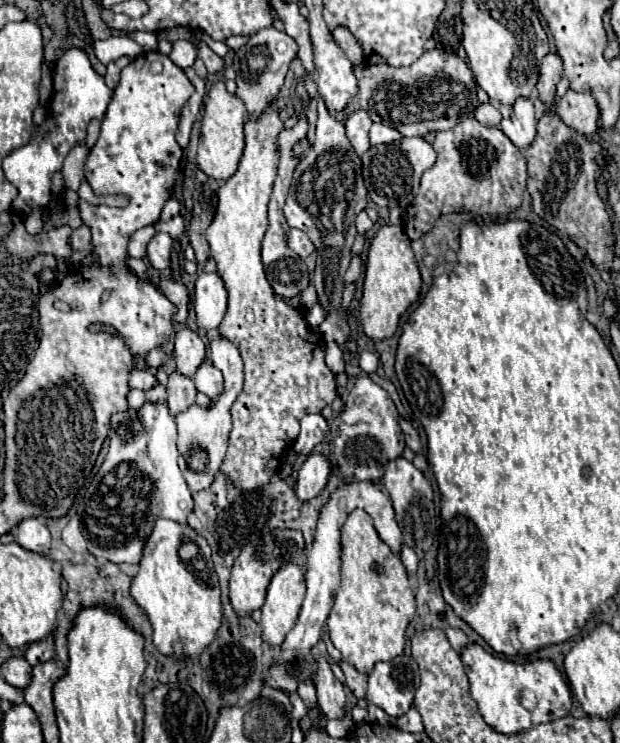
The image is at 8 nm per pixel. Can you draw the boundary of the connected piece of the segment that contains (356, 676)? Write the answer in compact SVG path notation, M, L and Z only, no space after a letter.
M341 659L341 663L339 663L339 667L343 669L343 673L345 673L345 679L347 679L347 687L355 693L355 697L359 699L359 701L363 701L365 703L365 691L367 691L367 675L365 673L359 673L355 667L351 667L347 661L343 661Z

